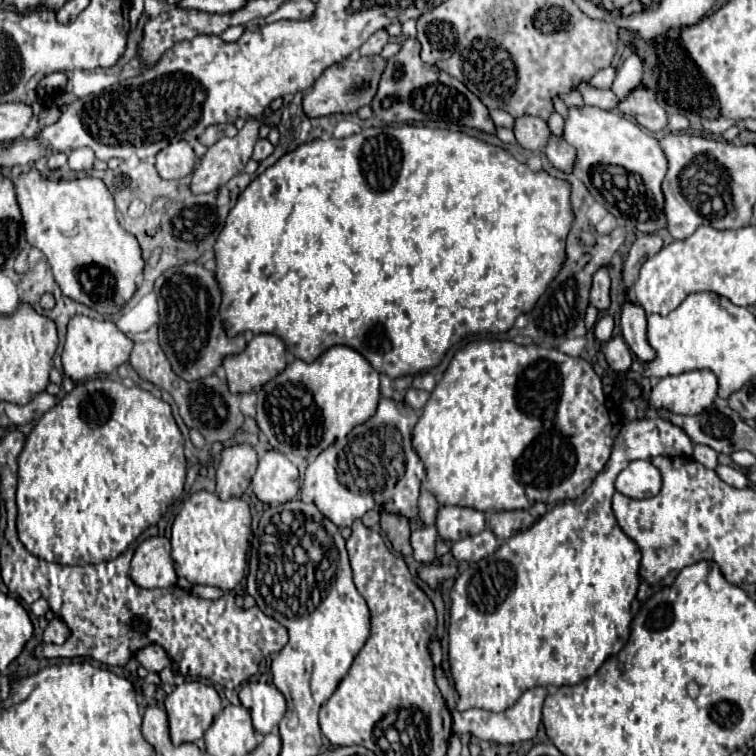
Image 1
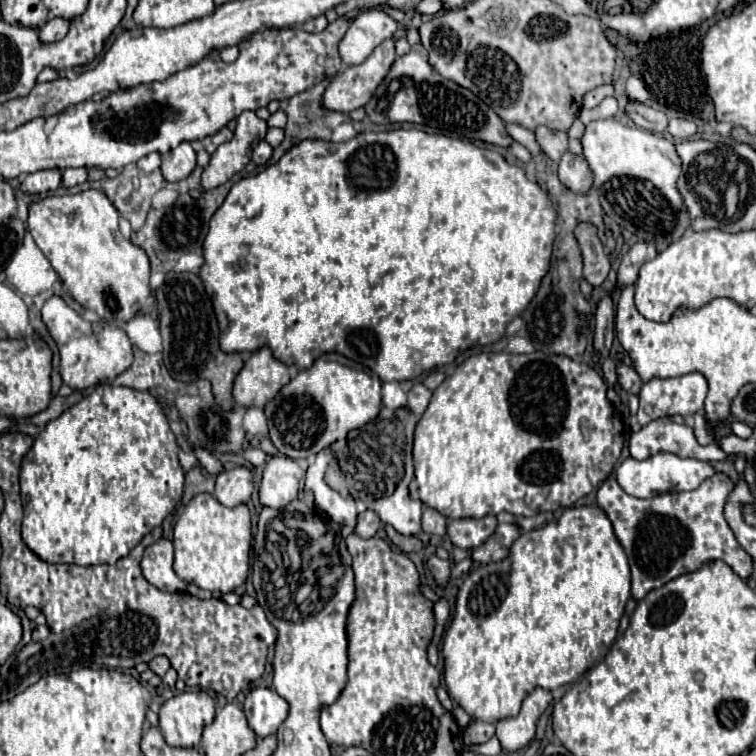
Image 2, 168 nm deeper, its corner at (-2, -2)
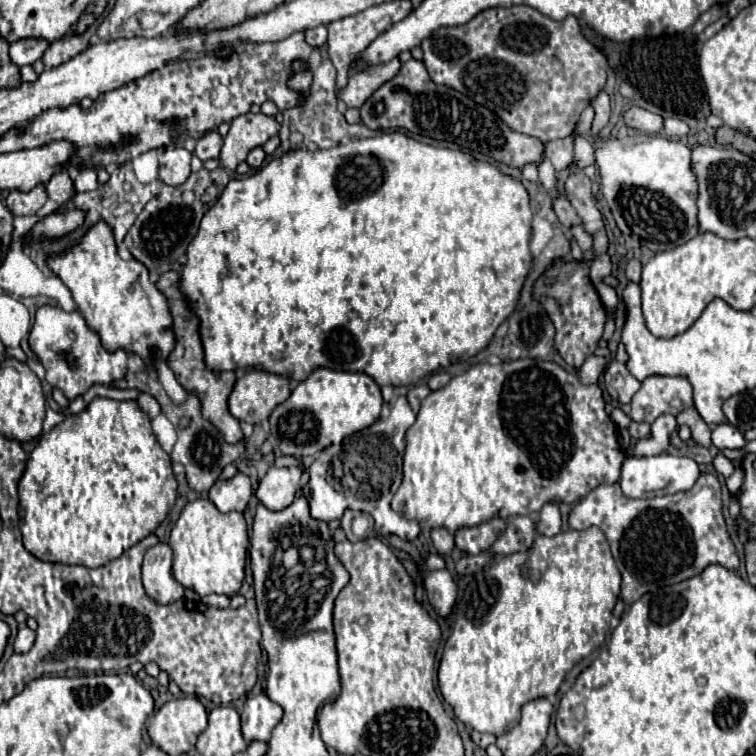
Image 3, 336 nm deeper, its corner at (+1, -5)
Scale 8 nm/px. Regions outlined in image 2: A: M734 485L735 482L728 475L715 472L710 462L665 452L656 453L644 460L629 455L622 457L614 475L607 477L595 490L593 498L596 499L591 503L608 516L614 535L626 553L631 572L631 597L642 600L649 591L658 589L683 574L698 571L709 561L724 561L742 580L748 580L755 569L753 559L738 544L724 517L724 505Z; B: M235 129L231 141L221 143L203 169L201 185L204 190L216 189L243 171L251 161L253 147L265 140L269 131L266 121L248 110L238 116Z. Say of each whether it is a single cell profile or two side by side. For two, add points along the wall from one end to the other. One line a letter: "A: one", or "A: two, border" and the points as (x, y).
A: two, border (714, 471), (696, 488), (656, 493), (648, 497), (633, 496), (625, 492), (614, 475)
B: one

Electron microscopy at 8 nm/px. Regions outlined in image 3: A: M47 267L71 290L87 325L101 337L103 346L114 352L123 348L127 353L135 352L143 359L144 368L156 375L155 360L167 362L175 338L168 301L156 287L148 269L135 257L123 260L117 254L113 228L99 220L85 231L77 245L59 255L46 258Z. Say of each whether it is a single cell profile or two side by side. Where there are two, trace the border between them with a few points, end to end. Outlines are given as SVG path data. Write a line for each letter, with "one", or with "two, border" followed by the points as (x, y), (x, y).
A: one

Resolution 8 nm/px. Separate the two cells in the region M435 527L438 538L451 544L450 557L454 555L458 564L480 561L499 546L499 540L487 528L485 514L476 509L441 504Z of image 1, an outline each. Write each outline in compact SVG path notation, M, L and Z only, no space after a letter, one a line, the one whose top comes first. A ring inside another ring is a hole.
M455 505L439 506L435 520L438 538L455 543L467 536L480 534L487 529L485 514L468 507Z
M487 528L481 531L480 534L467 536L450 544L450 557L454 555L458 559L458 561L454 561L458 564L462 564L460 561L465 561L464 564L468 564L469 562L480 561L496 551L499 546L499 540L490 531L490 528Z

